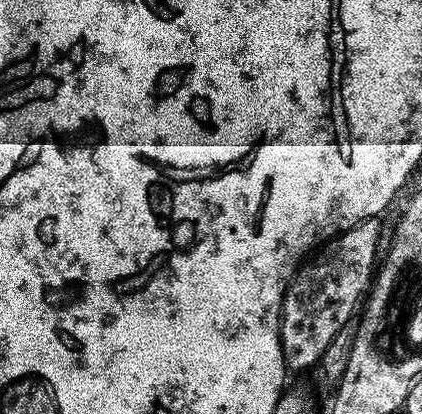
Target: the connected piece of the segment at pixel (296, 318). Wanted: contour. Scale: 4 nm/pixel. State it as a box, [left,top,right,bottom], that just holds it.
[278,218,382,369]

